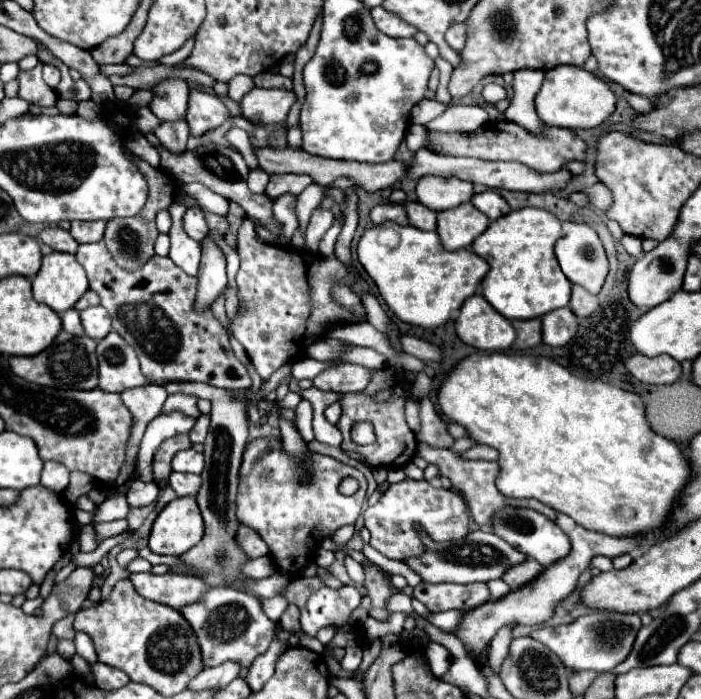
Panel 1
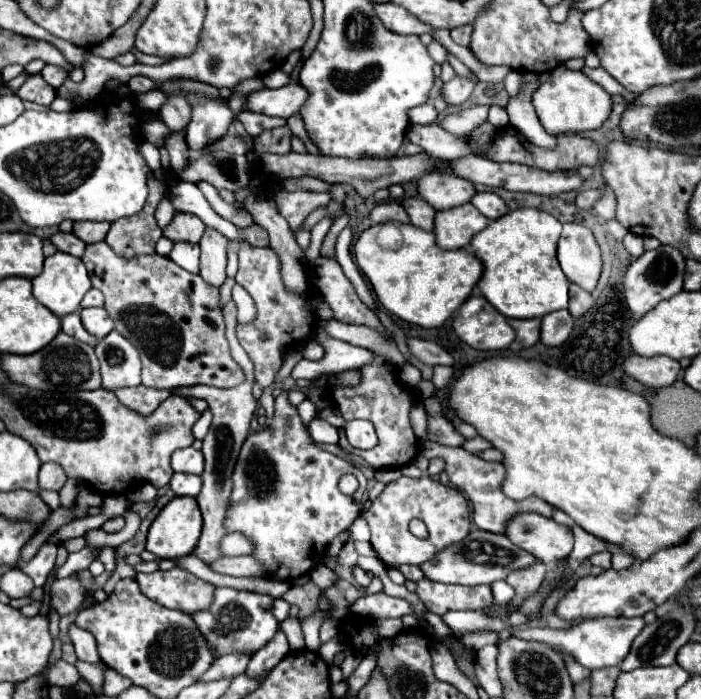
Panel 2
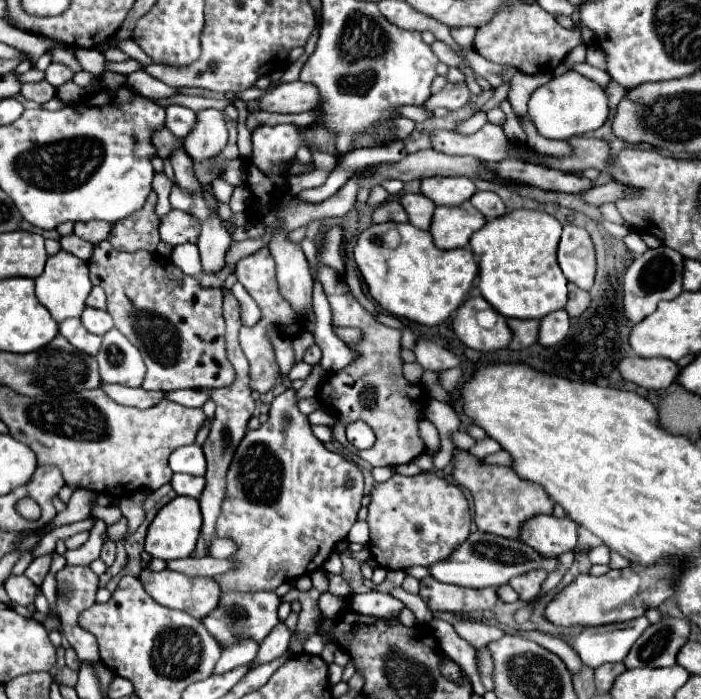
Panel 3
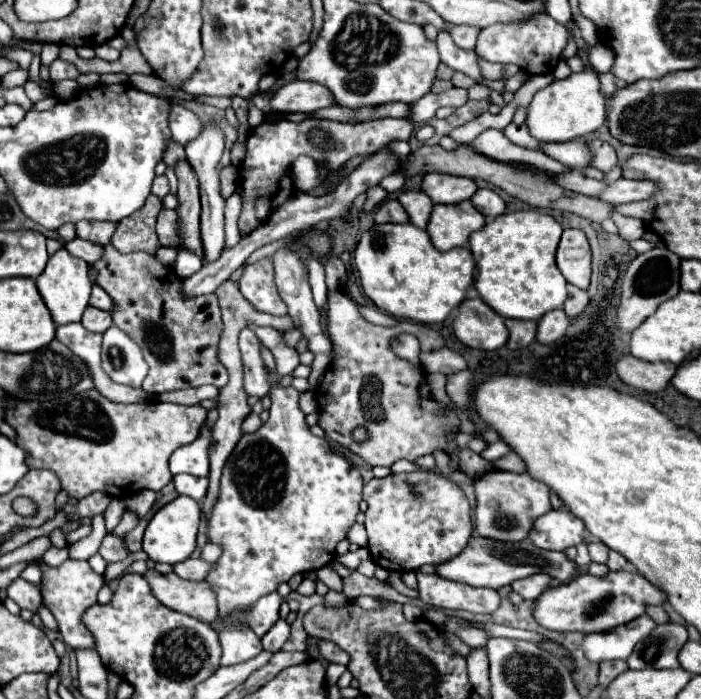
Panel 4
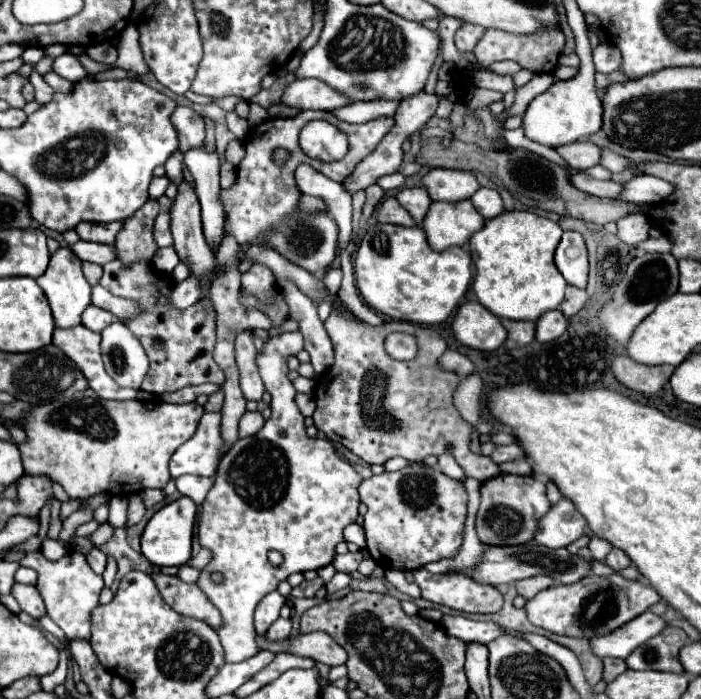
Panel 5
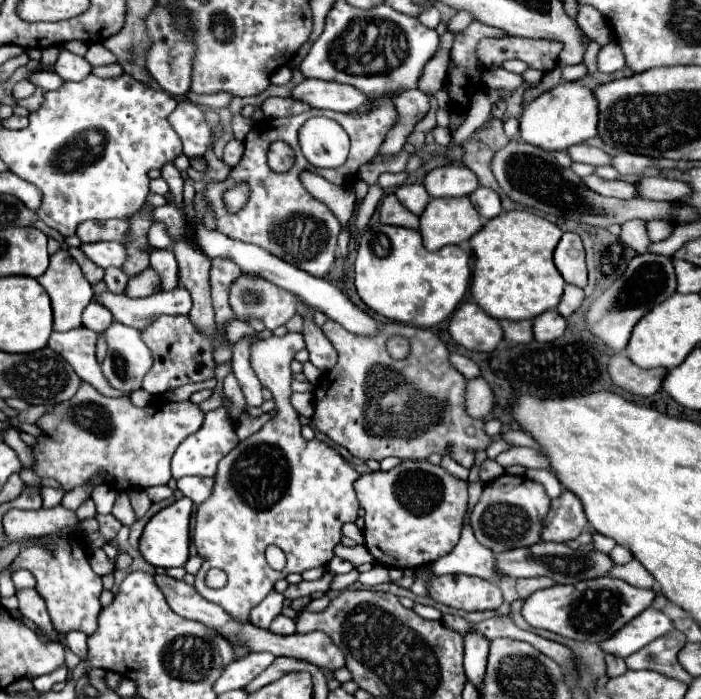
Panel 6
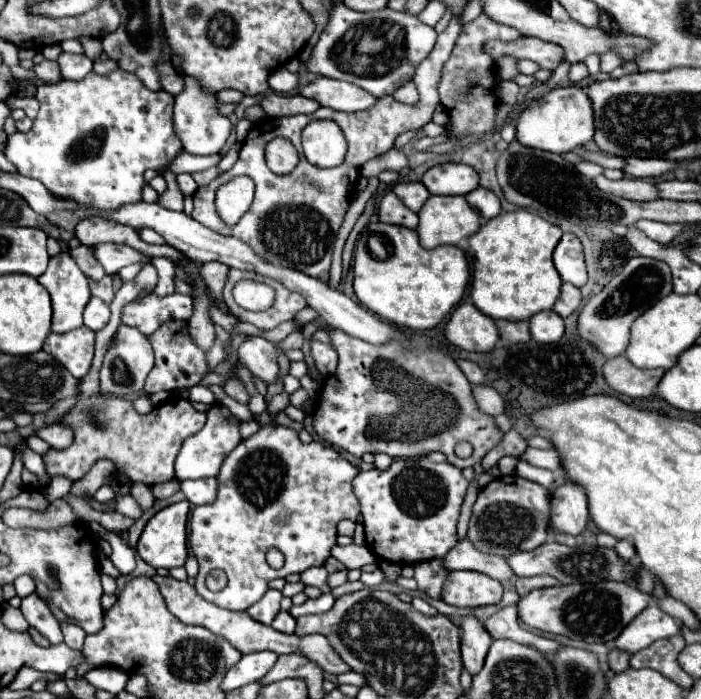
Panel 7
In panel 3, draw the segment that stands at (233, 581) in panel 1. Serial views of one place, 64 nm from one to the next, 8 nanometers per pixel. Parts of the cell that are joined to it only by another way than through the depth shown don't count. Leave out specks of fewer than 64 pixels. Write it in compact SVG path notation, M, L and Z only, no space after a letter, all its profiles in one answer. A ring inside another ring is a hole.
M226 292L224 294L224 320L226 320L226 348L228 348L228 358L232 360L234 368L236 368L236 382L228 388L203 388L208 394L210 400L214 400L216 404L216 416L212 420L212 426L210 426L210 434L202 446L204 450L204 456L206 456L206 474L204 474L204 480L206 480L206 486L204 486L204 492L200 496L200 510L202 510L202 516L204 516L204 524L202 524L202 538L206 542L206 554L210 552L210 544L212 540L216 538L216 520L220 516L220 504L224 500L224 486L226 486L226 472L228 472L228 464L232 462L232 456L240 444L240 440L244 438L246 430L248 430L248 420L252 418L254 414L254 408L256 408L256 402L252 398L252 390L248 388L250 384L250 376L248 376L248 360L238 344L238 330L242 326L240 322L240 308L238 308L238 300L232 296L232 292Z

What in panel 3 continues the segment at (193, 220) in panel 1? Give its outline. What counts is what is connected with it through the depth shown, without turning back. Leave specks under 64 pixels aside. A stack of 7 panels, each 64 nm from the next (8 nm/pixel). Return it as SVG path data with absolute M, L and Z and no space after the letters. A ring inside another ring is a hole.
M172 210L160 222L160 238L172 246L186 242L196 244L198 236L200 236L200 220L182 210Z

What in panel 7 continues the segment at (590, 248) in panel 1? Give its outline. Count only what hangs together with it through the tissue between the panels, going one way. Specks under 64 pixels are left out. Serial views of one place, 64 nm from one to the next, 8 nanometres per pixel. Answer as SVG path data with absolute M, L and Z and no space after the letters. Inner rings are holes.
M566 232L554 250L554 266L564 282L570 282L582 288L588 280L586 266L584 266L584 252L582 244L576 234Z

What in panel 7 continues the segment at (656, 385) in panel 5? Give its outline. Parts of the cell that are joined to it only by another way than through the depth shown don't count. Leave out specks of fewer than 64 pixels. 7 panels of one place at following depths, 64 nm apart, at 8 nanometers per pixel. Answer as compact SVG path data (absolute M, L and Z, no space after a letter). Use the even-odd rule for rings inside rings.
M626 356L610 358L604 364L606 382L620 394L628 394L632 398L652 396L660 378L664 376L662 368L656 370L640 370Z

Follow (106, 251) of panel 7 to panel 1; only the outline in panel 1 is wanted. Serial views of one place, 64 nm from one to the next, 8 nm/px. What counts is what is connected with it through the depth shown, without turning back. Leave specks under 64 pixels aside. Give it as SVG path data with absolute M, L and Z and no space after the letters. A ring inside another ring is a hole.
M48 226L44 228L36 238L40 238L42 244L48 244L52 250L56 252L68 252L68 254L74 254L76 248L78 248L78 242L70 236L70 232L58 228L58 226Z

